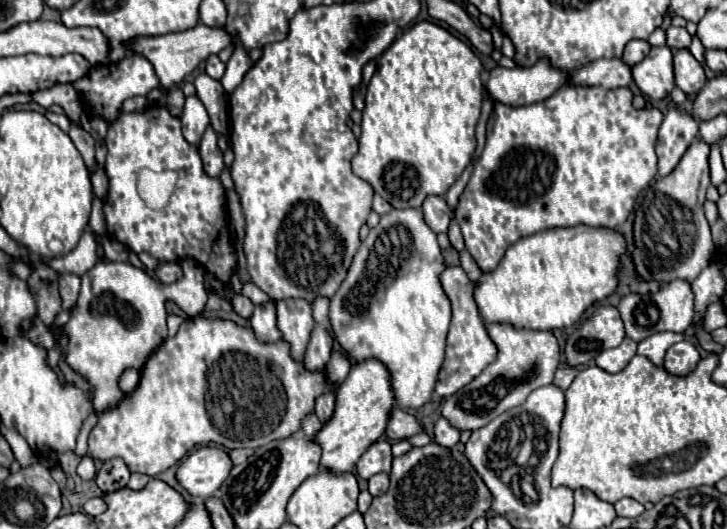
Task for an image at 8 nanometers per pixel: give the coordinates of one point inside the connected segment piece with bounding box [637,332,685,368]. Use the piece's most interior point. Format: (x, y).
(654, 347)

